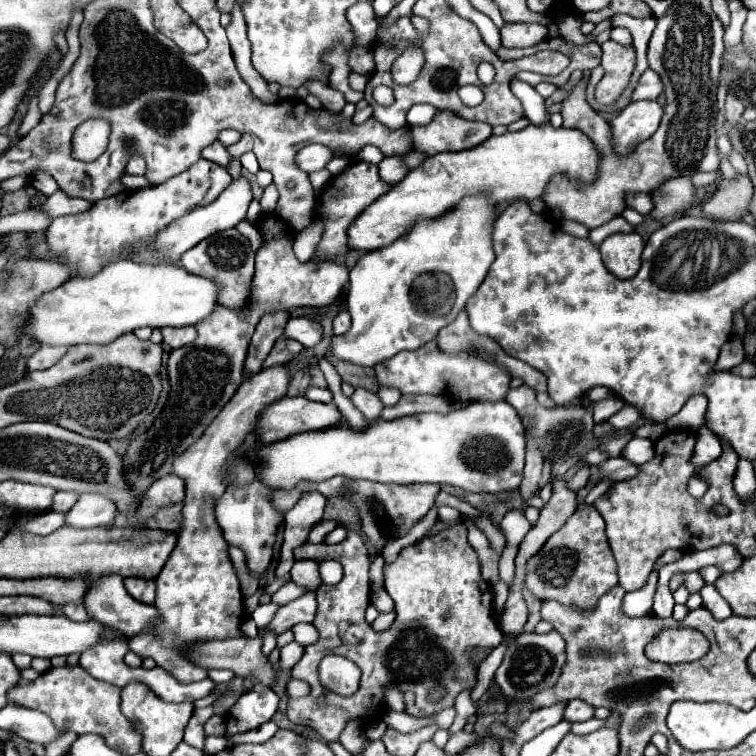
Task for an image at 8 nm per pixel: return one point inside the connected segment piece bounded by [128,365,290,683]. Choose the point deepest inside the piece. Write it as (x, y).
(198, 597)

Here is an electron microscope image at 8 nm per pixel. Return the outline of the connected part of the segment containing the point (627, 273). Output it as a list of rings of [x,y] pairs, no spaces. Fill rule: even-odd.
[[[614,233],[600,245],[602,261],[618,279],[630,279],[640,269],[644,239],[638,233]]]

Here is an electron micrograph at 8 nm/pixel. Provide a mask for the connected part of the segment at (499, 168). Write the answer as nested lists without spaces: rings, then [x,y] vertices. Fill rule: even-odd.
[[[550,123],[546,125],[528,125],[516,133],[504,133],[504,135],[492,135],[484,143],[480,143],[474,149],[458,151],[458,153],[438,153],[434,157],[424,159],[424,163],[408,173],[400,183],[396,183],[386,195],[382,195],[378,201],[374,201],[348,229],[348,245],[350,249],[358,251],[374,251],[382,249],[390,243],[394,243],[398,237],[402,237],[406,231],[410,231],[416,223],[416,219],[436,219],[444,215],[446,211],[454,209],[462,197],[468,195],[486,195],[490,205],[500,205],[508,201],[534,201],[542,199],[550,179],[554,175],[566,175],[572,181],[580,183],[592,183],[598,177],[602,155],[598,153],[596,145],[580,131],[580,129],[568,129],[558,127],[554,129]]]

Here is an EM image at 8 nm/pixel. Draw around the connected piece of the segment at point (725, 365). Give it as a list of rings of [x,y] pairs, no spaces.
[[[732,339],[728,341],[722,351],[720,351],[720,359],[716,363],[716,369],[722,371],[722,369],[732,369],[736,365],[740,365],[744,361],[744,347],[742,347],[742,341],[740,339]]]

